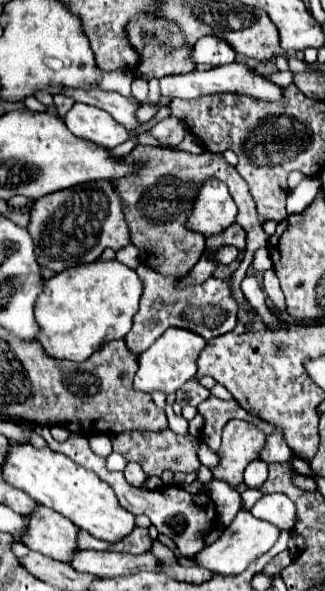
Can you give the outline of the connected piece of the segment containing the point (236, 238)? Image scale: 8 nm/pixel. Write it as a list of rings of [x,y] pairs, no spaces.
[[[232,224],[230,228],[226,228],[226,232],[222,232],[222,236],[210,236],[206,244],[214,244],[214,248],[230,244],[236,246],[238,250],[246,250],[246,232],[242,232],[242,226]]]

